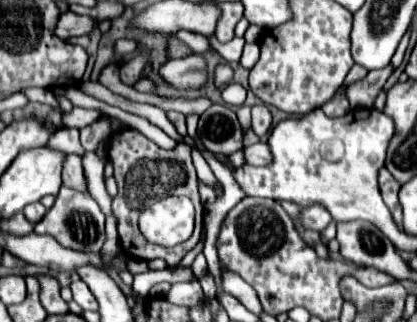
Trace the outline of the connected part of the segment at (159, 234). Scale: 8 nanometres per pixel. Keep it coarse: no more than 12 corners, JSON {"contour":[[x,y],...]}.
{"contour":[[165,196],[139,216],[151,244],[177,246],[193,234],[189,198]]}

